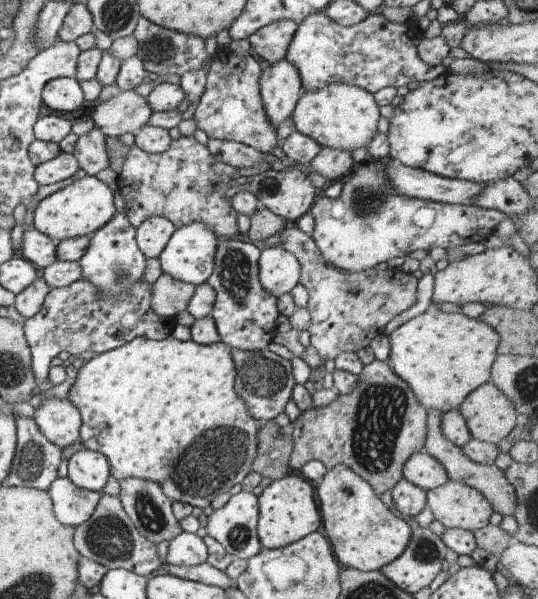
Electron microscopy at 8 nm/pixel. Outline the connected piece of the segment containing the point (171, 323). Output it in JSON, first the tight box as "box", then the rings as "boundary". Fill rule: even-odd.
{"box":[23,278,176,396],"boundary":[[[145,278],[132,282],[124,293],[118,297],[106,297],[100,293],[100,290],[87,279],[79,279],[69,283],[69,286],[53,287],[47,294],[45,302],[41,310],[35,316],[29,317],[23,323],[25,338],[30,346],[32,354],[32,369],[35,375],[36,387],[32,396],[41,392],[40,385],[48,377],[50,365],[49,363],[60,352],[70,352],[70,354],[81,354],[81,352],[101,353],[119,348],[123,344],[127,344],[135,337],[145,337],[148,339],[161,340],[172,334],[172,330],[176,325],[176,321],[172,317],[162,317],[157,314],[152,307],[152,285],[145,281]],[[79,308],[85,308],[83,312],[87,312],[85,316],[77,313]]]}

